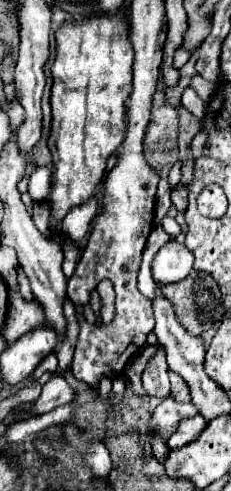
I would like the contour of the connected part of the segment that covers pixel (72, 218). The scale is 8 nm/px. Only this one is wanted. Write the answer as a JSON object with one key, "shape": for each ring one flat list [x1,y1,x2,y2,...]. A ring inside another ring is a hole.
{"shape":[[90,199,86,205,80,205,66,215,64,229,68,231,68,235,74,241,82,241,86,237,96,213,98,213,98,203,96,203,96,199]]}

